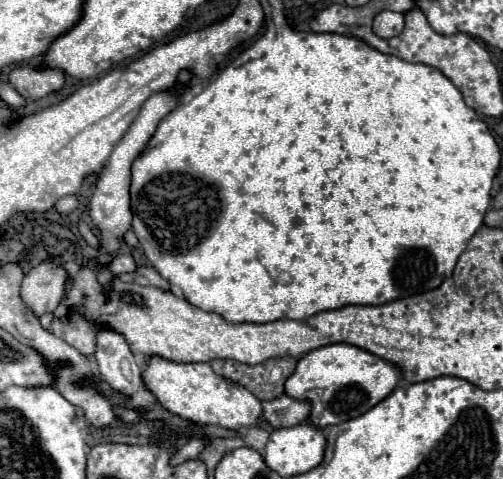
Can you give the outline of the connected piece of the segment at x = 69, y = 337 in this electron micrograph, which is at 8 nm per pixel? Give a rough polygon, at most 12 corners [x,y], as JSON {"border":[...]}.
{"border":[[78,315],[54,319],[52,333],[82,355],[96,351],[96,331]]}

